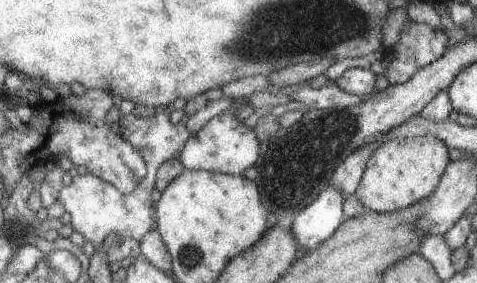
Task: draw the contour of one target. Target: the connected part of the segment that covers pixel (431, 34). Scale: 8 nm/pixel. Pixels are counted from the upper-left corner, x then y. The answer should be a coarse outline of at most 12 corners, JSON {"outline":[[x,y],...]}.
{"outline":[[410,17],[383,74],[405,83],[439,59],[444,30]]}

